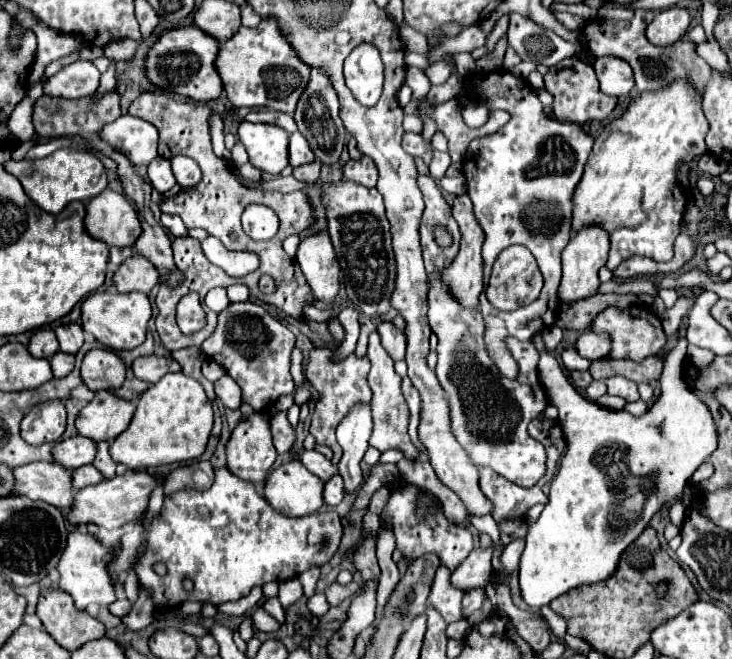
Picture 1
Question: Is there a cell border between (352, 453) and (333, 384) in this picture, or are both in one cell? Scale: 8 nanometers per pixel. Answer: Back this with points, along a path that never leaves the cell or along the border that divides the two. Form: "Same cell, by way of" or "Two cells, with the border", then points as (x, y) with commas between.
Two cells, with the border (337, 466), (342, 457), (342, 449), (336, 438), (336, 428), (347, 417), (354, 406), (370, 406)

